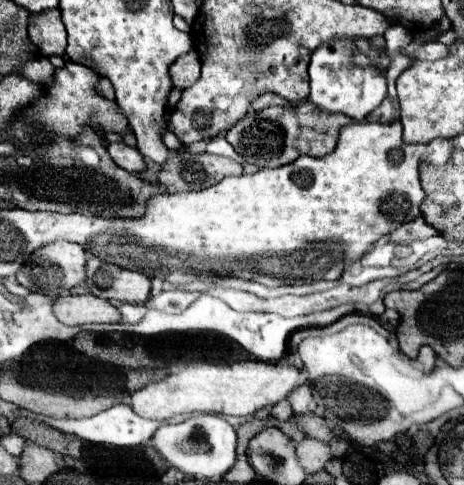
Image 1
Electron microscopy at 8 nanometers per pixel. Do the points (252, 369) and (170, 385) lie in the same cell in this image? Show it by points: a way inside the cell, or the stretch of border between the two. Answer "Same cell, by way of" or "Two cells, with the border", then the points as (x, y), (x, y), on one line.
Same cell, by way of (187, 381)

